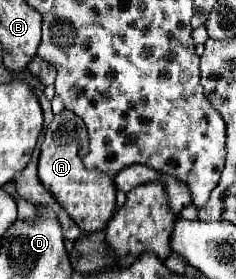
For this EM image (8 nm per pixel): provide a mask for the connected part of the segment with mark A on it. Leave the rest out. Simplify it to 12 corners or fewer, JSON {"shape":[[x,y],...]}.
{"shape":[[54,115],[38,179],[82,231],[116,211],[114,177],[82,165],[88,133]]}

